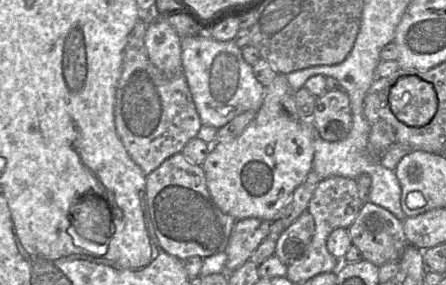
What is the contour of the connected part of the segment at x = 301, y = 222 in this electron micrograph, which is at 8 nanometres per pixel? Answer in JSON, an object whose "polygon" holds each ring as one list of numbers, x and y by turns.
{"polygon":[[305,210,276,241,276,255,286,266,305,260,315,231,315,221]]}

